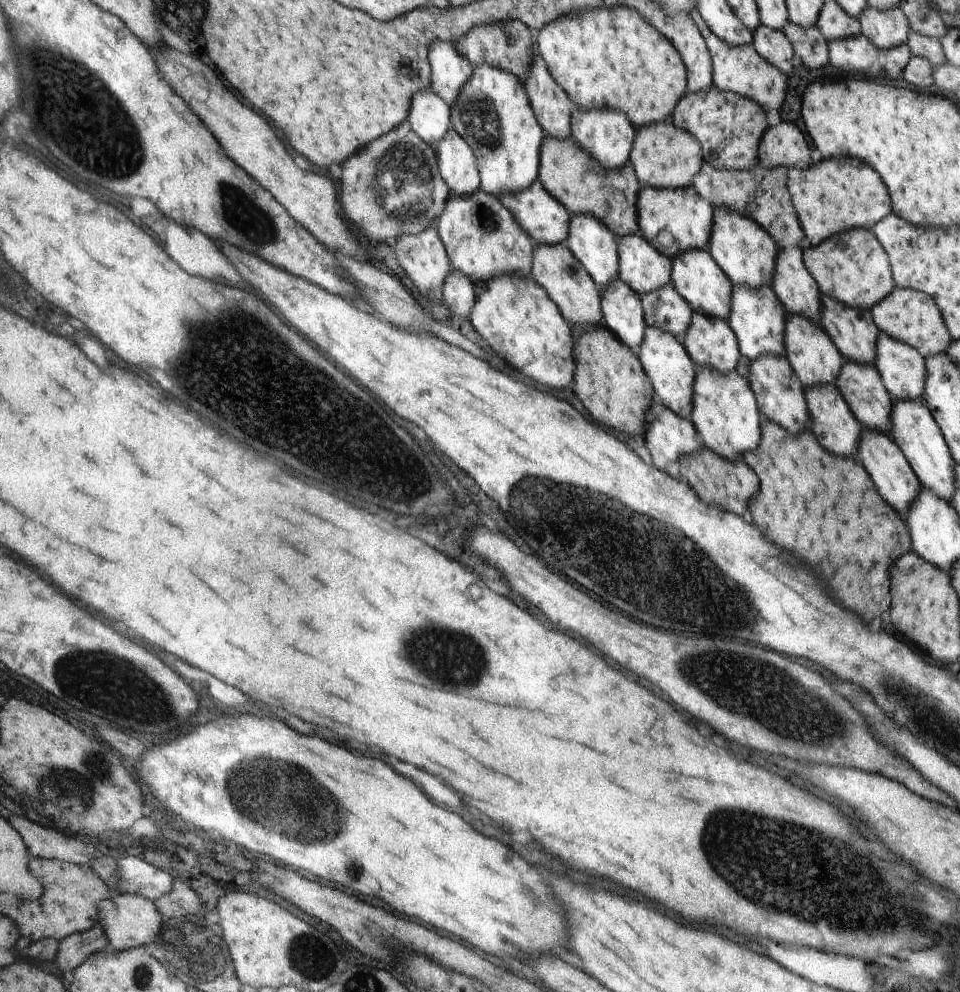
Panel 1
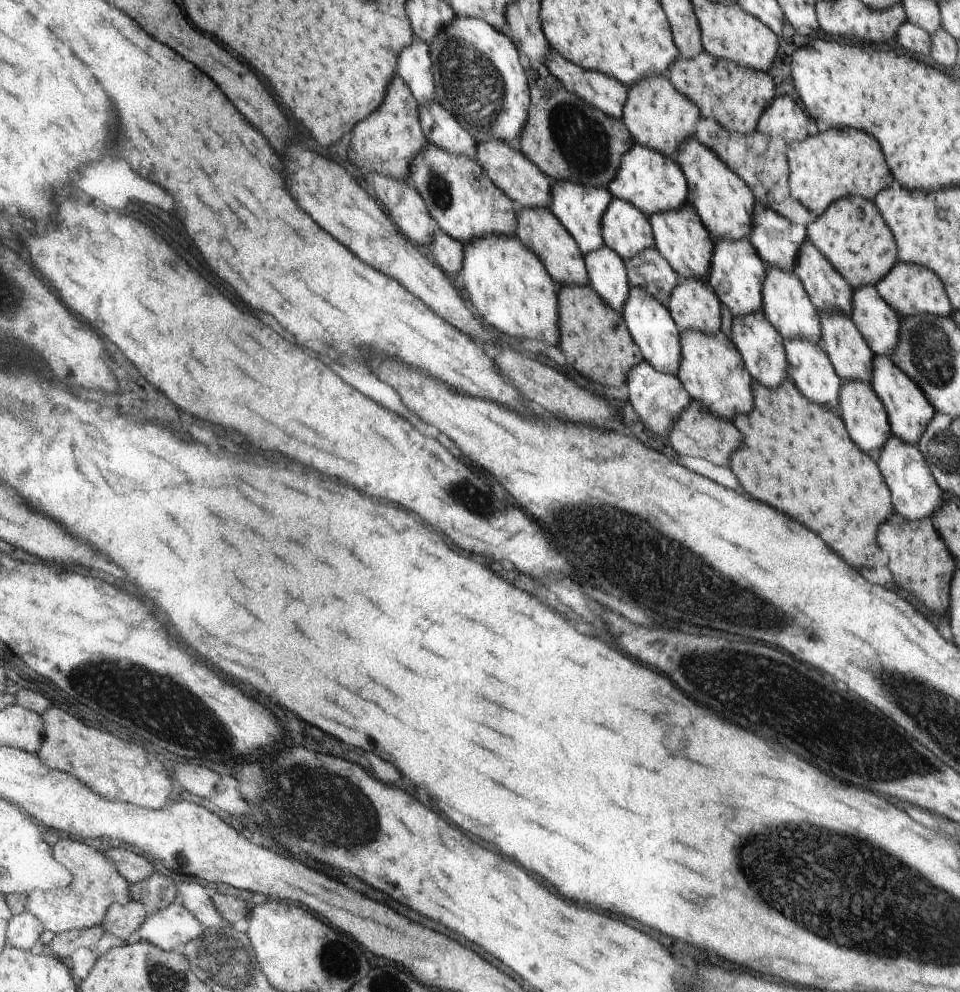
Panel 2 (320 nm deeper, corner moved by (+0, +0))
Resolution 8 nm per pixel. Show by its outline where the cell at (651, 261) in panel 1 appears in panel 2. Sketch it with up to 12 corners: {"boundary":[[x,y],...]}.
{"boundary":[[613,199],[605,244],[622,258],[656,246],[652,218]]}

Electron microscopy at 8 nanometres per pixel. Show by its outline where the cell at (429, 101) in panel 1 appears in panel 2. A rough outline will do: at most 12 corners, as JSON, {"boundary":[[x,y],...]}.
{"boundary":[[414,35],[401,50],[398,76],[421,104],[433,101],[436,83],[429,44]]}

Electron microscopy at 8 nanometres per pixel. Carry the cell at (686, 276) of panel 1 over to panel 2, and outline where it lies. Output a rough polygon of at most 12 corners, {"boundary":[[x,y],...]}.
{"boundary":[[690,203],[652,216],[680,278],[707,280],[712,240]]}

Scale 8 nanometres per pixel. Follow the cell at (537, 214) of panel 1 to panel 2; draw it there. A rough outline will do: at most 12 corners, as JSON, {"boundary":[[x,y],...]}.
{"boundary":[[477,145],[476,160],[520,208],[548,207],[552,180],[516,145]]}

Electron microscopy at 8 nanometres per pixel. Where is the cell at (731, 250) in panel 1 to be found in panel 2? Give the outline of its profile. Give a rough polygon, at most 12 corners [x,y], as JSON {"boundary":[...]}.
{"boundary":[[696,137],[673,157],[716,238],[749,240],[753,190]]}

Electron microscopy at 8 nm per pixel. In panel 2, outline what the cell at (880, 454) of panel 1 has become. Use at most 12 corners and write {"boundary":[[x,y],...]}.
{"boundary":[[844,382],[837,406],[854,442],[877,455],[893,436],[871,383]]}

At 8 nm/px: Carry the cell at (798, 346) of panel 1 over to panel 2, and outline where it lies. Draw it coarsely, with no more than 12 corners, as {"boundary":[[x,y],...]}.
{"boundary":[[768,267],[764,316],[784,340],[821,339],[820,311],[792,271]]}

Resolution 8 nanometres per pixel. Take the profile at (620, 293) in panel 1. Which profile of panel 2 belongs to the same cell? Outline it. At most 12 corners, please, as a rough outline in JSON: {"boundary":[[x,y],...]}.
{"boundary":[[606,244],[586,254],[590,285],[621,314],[629,298],[625,262]]}

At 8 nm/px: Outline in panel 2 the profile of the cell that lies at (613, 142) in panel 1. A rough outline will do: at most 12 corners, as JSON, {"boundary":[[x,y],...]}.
{"boundary":[[552,48],[545,65],[566,90],[622,119],[624,83]]}

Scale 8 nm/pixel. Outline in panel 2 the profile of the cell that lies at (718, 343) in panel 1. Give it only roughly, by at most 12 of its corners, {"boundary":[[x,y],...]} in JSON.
{"boundary":[[680,278],[668,309],[682,332],[720,331],[707,280]]}

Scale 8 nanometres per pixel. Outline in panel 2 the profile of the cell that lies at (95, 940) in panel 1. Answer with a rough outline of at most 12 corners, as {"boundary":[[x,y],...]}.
{"boundary":[[141,902],[117,903],[102,927],[124,943],[142,926],[148,910]]}

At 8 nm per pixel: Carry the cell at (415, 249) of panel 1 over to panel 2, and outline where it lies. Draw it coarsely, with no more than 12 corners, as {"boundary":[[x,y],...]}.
{"boundary":[[380,173],[370,184],[402,234],[429,249],[439,226],[416,187]]}

